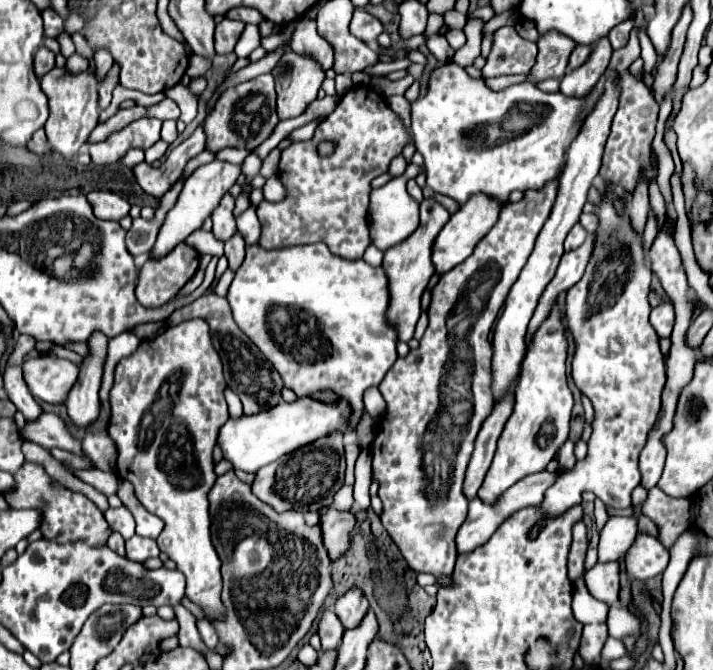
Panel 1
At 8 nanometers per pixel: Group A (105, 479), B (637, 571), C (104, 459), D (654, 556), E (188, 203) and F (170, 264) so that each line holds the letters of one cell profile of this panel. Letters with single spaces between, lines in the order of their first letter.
A
B D
C
E
F

